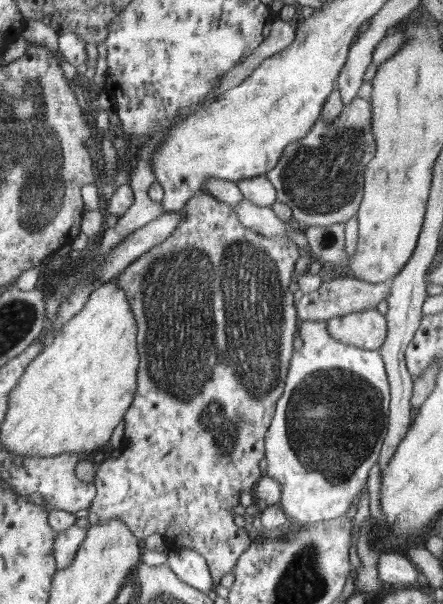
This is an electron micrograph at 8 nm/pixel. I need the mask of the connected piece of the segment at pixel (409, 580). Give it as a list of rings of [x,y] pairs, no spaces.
[[[381,552],[377,557],[377,576],[386,586],[408,586],[422,581],[421,574],[404,556]]]

